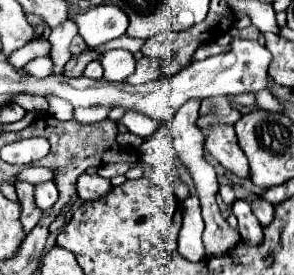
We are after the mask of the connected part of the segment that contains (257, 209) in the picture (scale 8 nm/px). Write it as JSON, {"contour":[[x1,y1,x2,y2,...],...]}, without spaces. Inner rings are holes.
{"contour":[[259,197,257,201,251,203,251,209,253,209,255,217,261,221,261,225,271,225,271,223,273,223,273,213,275,213,275,209,273,209,271,203,267,203,267,201,263,201,263,199]]}

